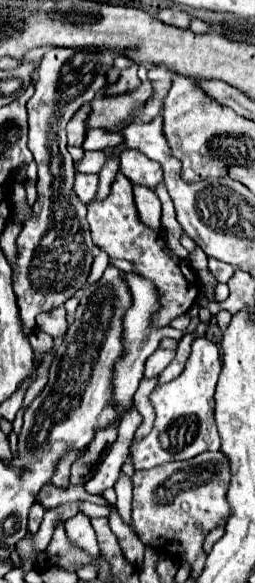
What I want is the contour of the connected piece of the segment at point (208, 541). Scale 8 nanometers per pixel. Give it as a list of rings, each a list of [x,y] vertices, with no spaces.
[[[212,528],[210,532],[206,532],[204,534],[204,542],[202,542],[202,548],[204,548],[204,552],[208,552],[212,546],[214,546],[214,542],[220,538],[224,534],[224,528]]]

